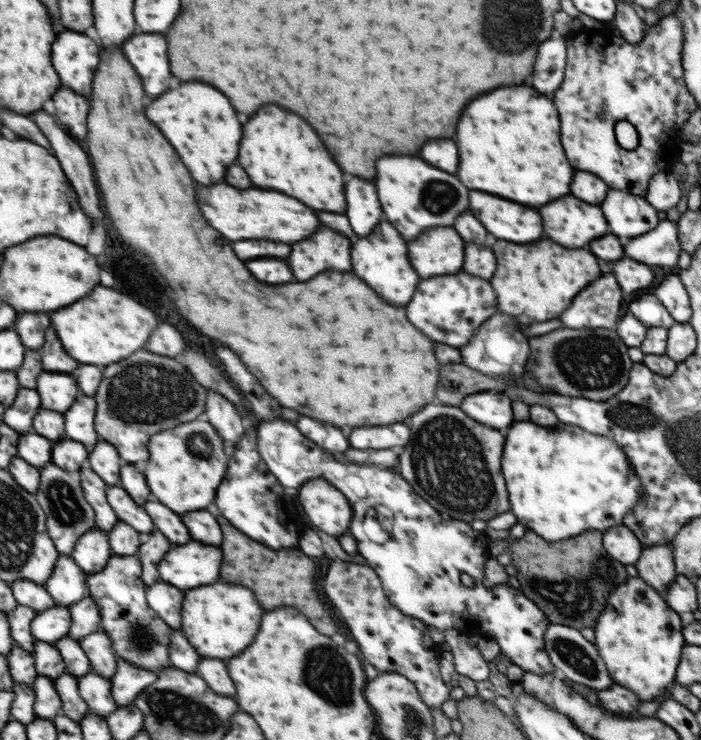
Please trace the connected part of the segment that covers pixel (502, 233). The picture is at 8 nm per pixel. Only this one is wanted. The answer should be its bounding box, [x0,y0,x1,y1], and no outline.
[472,190,544,244]

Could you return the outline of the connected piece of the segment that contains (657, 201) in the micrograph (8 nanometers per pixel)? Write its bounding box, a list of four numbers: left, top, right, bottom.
[646,171,682,215]

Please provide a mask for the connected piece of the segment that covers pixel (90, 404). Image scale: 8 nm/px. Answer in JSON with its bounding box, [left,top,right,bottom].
[66,391,102,452]

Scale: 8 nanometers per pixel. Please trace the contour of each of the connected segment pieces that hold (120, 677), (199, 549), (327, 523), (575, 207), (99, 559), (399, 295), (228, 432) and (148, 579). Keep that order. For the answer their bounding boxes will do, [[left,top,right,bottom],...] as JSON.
[[110,657,157,706],[160,542,222,590],[300,480,350,536],[540,194,608,248],[72,528,113,573],[354,222,420,306],[208,390,244,440],[136,530,170,586]]

